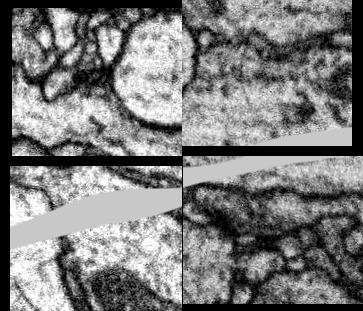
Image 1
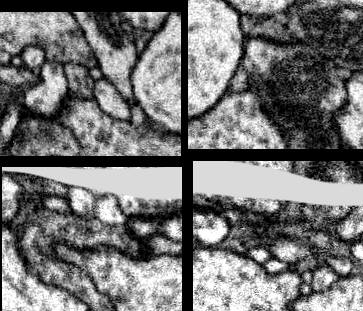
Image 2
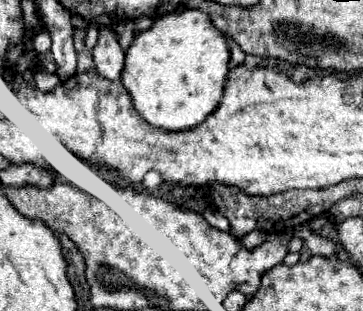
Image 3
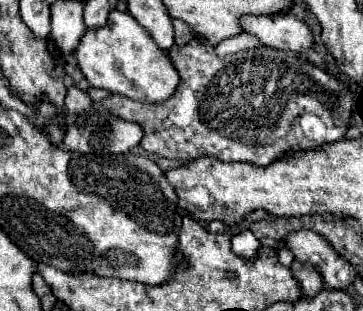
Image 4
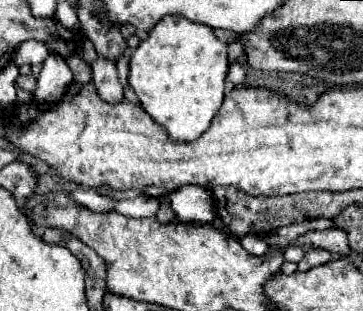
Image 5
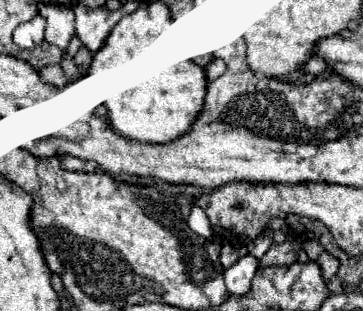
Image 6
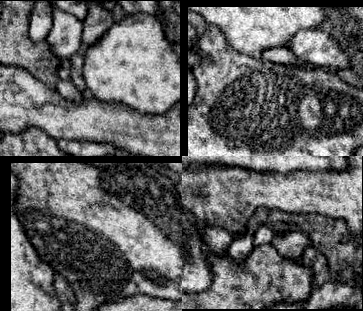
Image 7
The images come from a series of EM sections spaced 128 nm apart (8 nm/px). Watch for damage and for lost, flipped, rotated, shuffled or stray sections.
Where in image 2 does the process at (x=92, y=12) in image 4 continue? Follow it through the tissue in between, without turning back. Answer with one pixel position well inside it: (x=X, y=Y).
(x=111, y=104)

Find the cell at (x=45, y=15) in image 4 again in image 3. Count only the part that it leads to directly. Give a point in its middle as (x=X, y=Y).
(x=43, y=42)

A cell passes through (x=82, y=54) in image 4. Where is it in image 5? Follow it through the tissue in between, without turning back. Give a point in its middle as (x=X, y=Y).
(x=180, y=73)

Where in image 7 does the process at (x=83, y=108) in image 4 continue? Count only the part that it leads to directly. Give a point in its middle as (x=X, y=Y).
(x=66, y=89)

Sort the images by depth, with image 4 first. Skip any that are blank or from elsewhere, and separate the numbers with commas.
4, 7, 6, 1, 3, 5, 2

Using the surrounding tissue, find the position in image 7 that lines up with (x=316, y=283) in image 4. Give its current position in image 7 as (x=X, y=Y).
(x=315, y=280)

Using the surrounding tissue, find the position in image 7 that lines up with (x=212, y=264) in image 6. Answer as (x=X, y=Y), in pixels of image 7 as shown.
(x=207, y=253)

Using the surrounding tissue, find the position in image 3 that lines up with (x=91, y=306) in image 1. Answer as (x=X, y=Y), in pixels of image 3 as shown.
(x=76, y=287)

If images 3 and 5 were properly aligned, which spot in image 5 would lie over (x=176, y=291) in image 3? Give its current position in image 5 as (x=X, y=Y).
(x=182, y=285)

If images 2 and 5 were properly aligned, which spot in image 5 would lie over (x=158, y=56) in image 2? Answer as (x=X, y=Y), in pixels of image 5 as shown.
(x=158, y=52)

